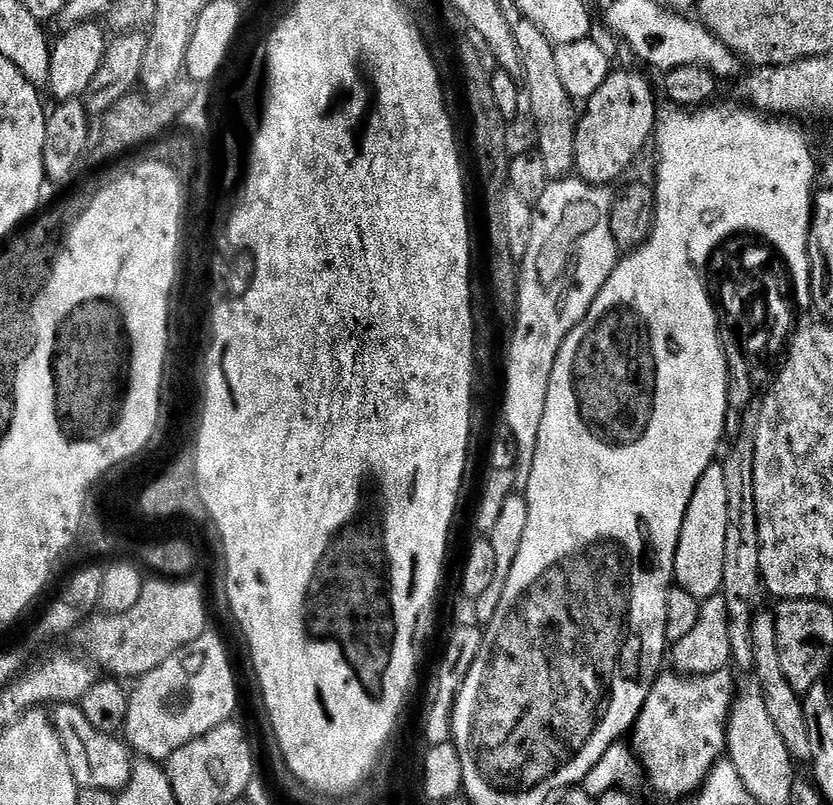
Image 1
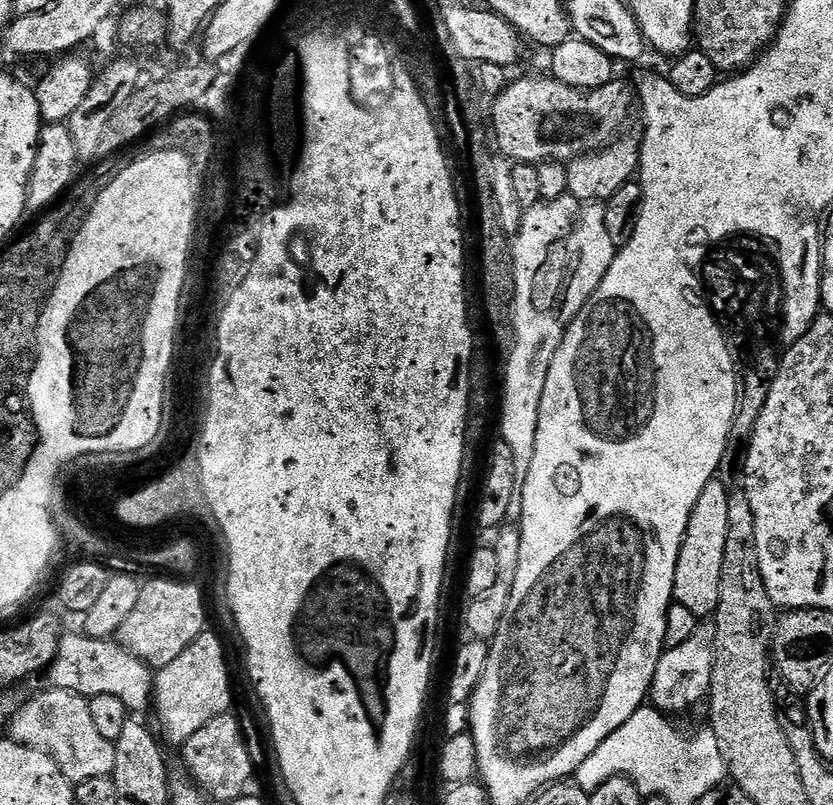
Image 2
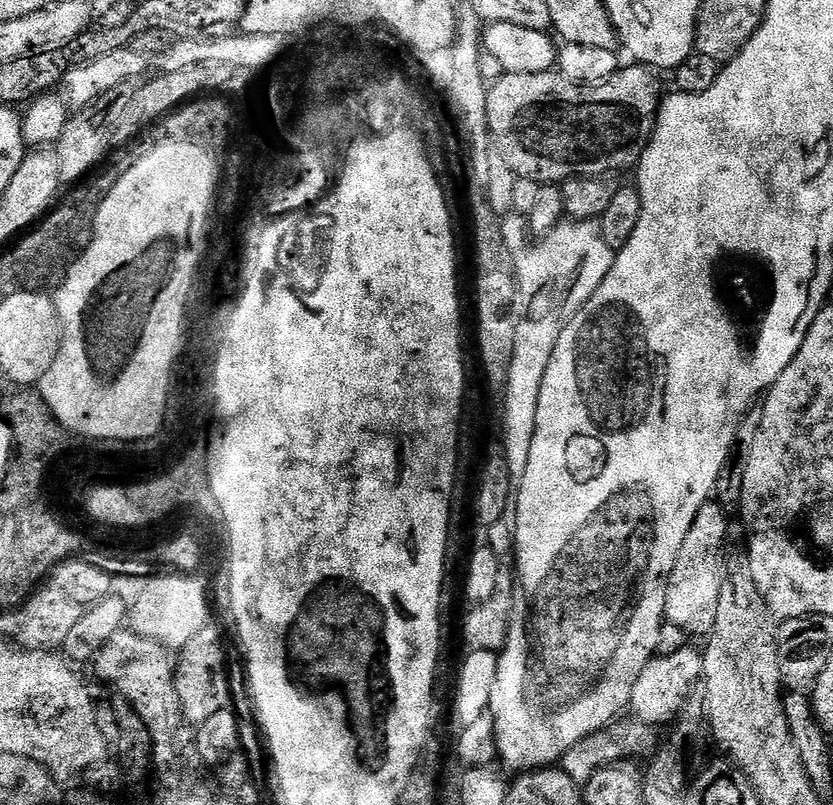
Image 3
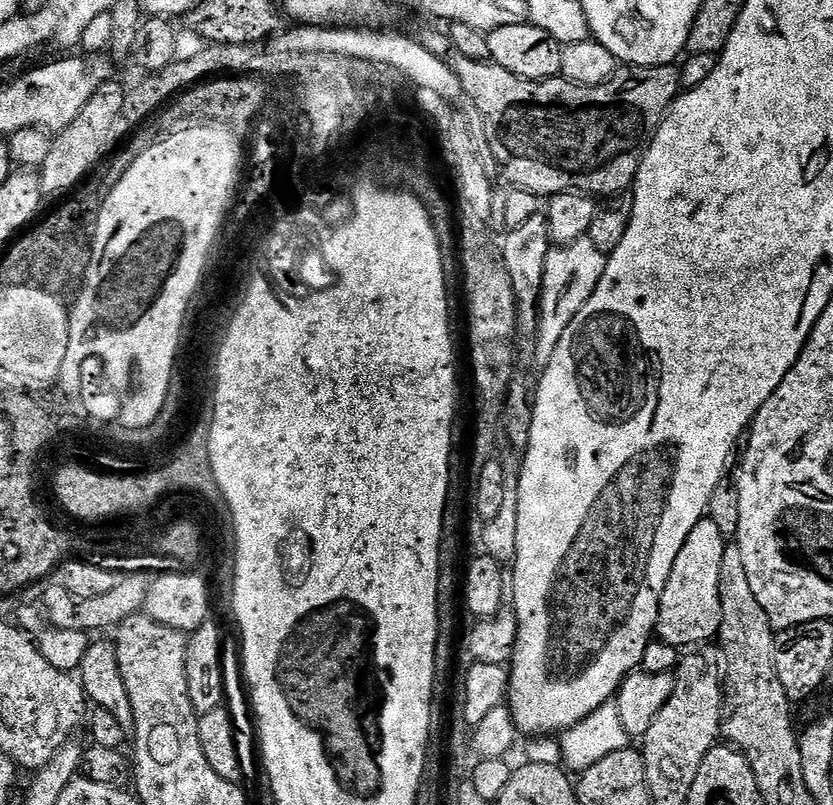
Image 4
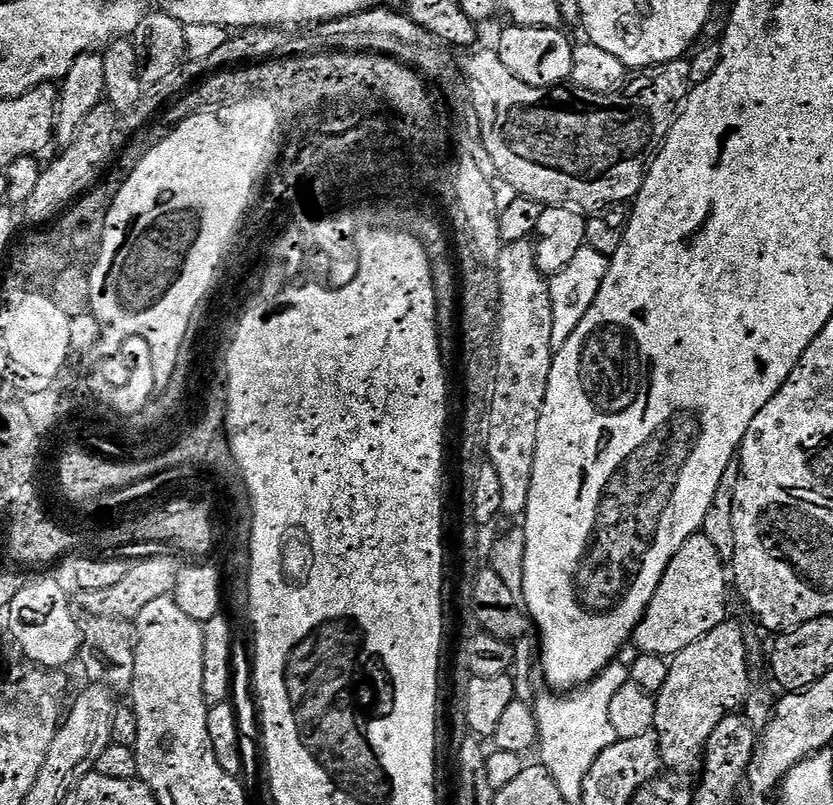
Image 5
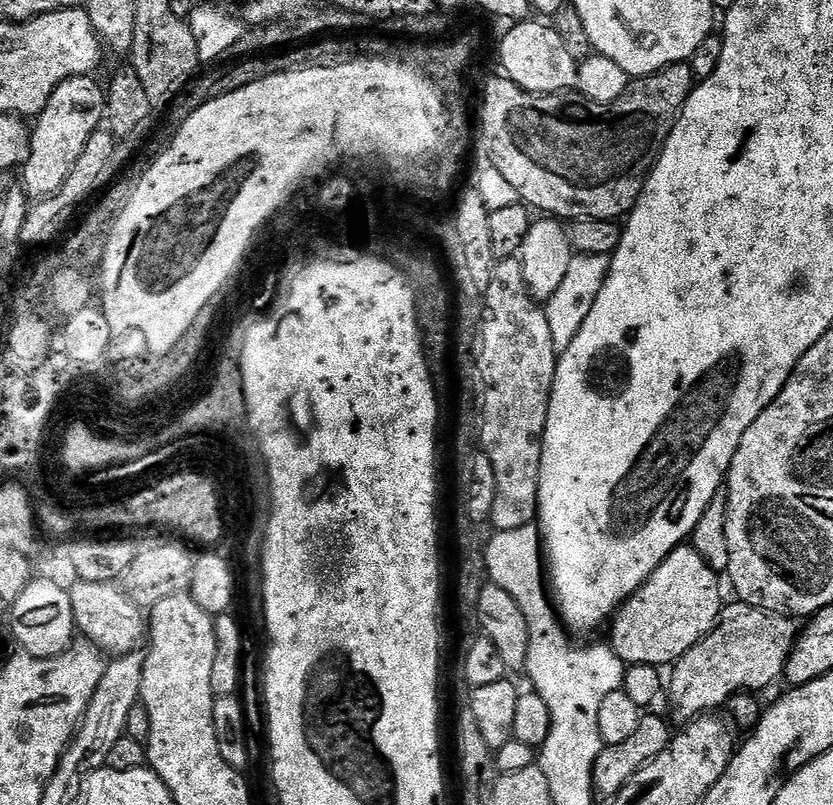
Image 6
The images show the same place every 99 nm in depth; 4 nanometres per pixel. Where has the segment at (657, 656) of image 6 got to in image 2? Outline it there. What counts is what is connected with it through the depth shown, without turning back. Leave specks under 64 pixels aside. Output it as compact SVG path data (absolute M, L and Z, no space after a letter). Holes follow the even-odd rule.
M713 478L702 490L698 502L690 514L688 533L678 554L678 566L674 574L673 601L697 618L708 618L718 606L718 586L722 582L722 558L726 555L726 533L730 527L730 490L718 478Z

